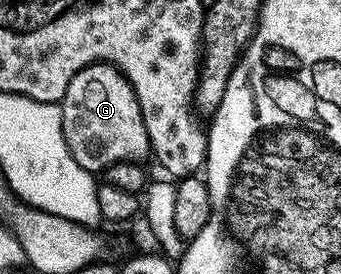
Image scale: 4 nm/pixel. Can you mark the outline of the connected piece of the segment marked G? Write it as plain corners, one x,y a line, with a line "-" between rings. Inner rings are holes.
93,63
75,73
59,106
63,137
69,152
84,171
101,173
116,163
150,158
149,133
145,128
141,103
125,72
118,71
113,64

